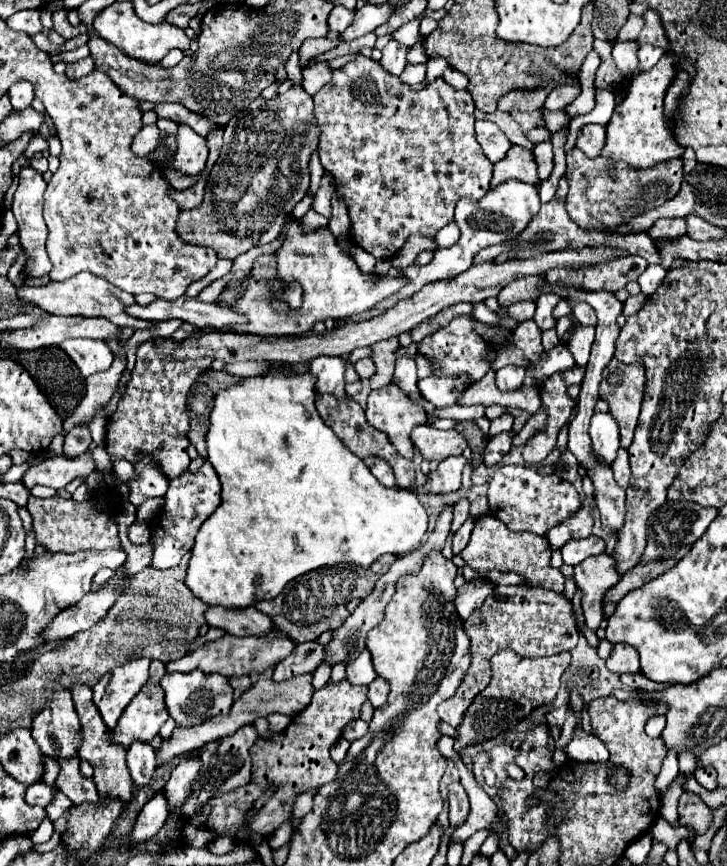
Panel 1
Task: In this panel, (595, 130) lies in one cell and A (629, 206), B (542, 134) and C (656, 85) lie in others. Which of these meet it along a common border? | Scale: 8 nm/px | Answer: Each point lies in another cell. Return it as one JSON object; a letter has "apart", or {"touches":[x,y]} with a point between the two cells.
{"A":{"touches":[586,154]},"B":"apart","C":{"touches":[605,139]}}

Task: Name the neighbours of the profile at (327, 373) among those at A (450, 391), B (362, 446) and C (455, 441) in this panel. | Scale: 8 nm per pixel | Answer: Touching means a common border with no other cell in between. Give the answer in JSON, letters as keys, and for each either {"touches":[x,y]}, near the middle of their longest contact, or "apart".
{"A":"apart","B":{"touches":[333,395]},"C":"apart"}

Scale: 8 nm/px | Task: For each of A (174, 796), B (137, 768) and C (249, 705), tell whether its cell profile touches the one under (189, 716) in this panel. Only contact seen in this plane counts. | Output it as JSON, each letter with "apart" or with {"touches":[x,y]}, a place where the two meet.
{"A":"apart","B":"apart","C":{"touches":[209,719]}}

